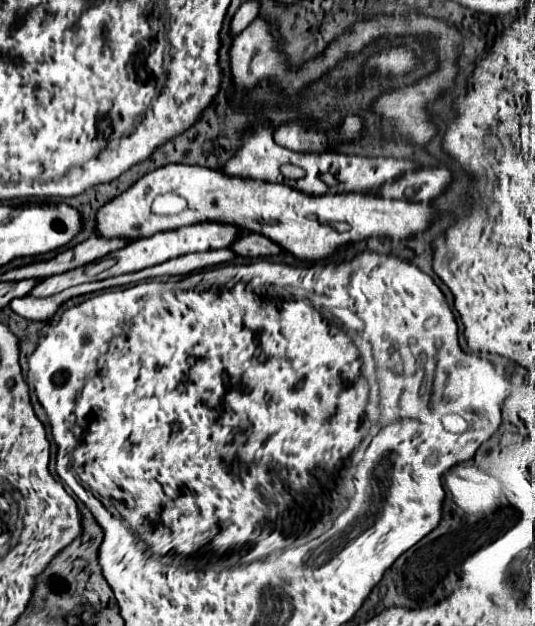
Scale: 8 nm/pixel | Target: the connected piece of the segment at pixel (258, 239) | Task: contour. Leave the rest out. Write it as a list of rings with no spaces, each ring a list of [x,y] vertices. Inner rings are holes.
[[[246,231],[246,239],[238,239],[232,251],[240,257],[274,257],[274,255],[280,255],[282,249],[268,237]]]

